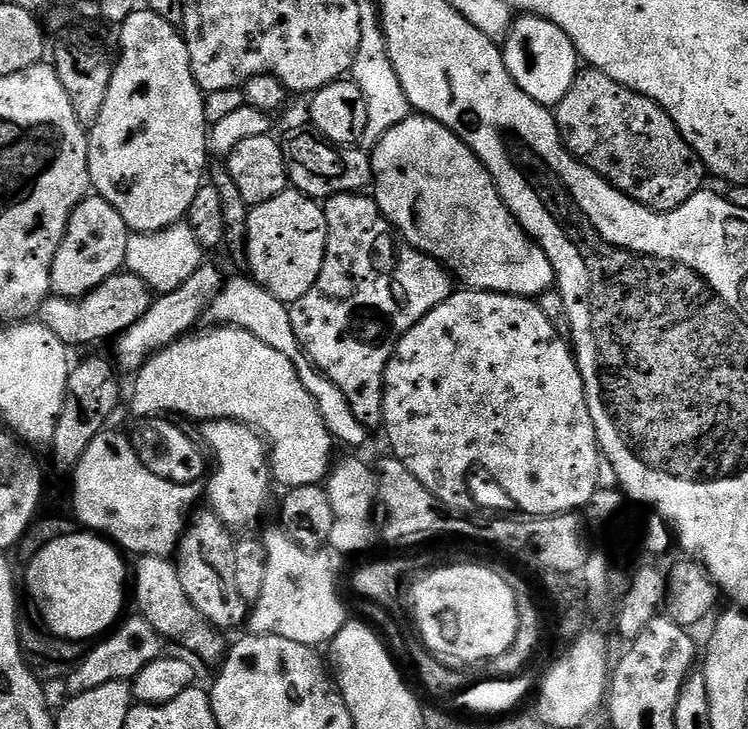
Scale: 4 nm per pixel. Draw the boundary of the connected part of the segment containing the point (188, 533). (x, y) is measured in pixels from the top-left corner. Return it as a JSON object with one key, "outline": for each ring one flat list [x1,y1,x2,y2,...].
{"outline":[[211,510,205,512,197,511,194,516,194,522,185,527,184,534,180,538,180,546,175,553,174,571,182,582,182,590,186,590,186,598,190,607,196,611,197,616,205,624,212,625,217,630,224,628,236,628,245,623,250,615,249,601,238,594,238,586,234,582,234,554,236,553,236,540,231,536,229,525,226,525,216,517,216,513]]}

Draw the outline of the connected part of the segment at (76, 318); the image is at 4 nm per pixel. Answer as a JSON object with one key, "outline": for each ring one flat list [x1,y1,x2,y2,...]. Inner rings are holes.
{"outline":[[121,270,116,275,106,278,93,292,85,296,73,298,70,296,49,295,40,307,38,320,54,332,67,346,74,344,96,344,99,340,111,341,120,335,146,310,150,310,154,292,149,284,142,278,138,278,133,272]]}

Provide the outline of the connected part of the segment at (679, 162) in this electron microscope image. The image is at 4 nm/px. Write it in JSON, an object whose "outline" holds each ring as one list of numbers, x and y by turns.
{"outline":[[588,66,577,71,570,90,566,90,566,98,555,105,554,115,560,137,576,159,594,170,602,179,608,180,620,192,627,194,631,200,637,200,655,212,674,210,705,187,704,161,698,158,686,138,682,138,678,126,668,117,666,110,662,110,662,106,655,100,614,82,614,78,602,74,597,68]]}

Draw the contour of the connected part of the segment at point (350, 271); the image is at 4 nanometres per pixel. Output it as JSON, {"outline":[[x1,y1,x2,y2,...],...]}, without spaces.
{"outline":[[343,192,329,196,322,207,328,231,322,274,298,302,290,305,290,322,294,322,294,334,298,334,298,342,312,364,346,394,354,418,364,428,375,430,384,422,384,375,396,353,396,343,430,310,448,300,454,291,454,280,444,265,398,238,371,195]]}

